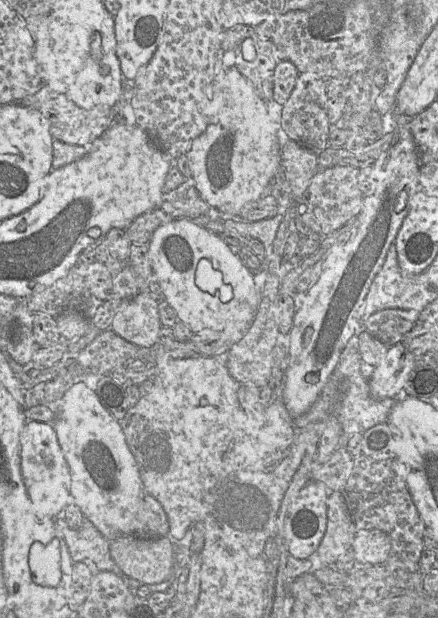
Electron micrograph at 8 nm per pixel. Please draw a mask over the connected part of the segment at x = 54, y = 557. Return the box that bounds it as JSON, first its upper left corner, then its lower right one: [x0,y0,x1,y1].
[29,538,61,586]

